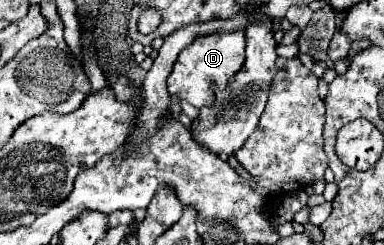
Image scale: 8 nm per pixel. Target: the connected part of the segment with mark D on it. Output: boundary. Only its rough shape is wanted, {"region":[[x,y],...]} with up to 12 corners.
{"region":[[244,32],[196,38],[168,94],[210,106],[244,62]]}

